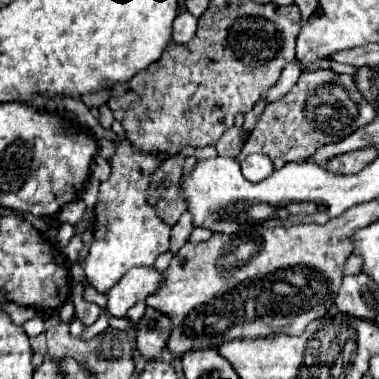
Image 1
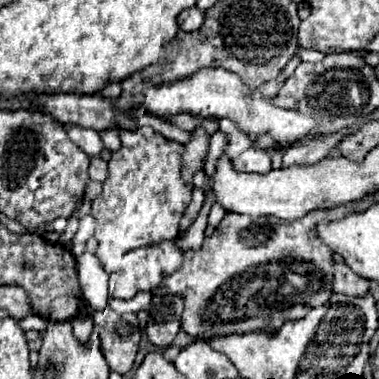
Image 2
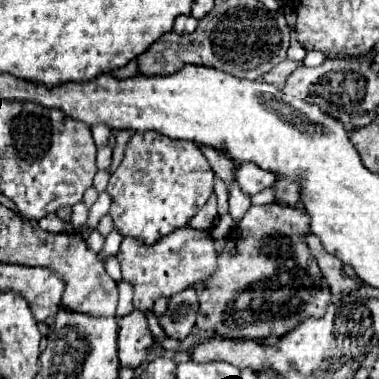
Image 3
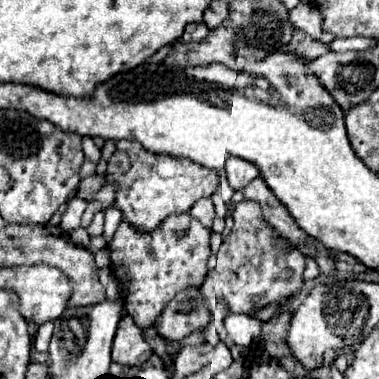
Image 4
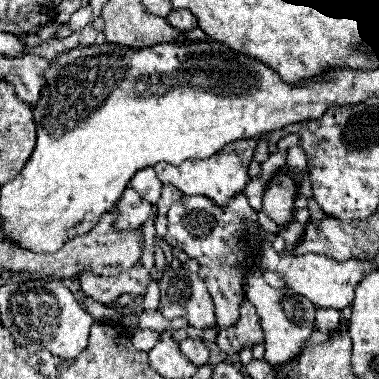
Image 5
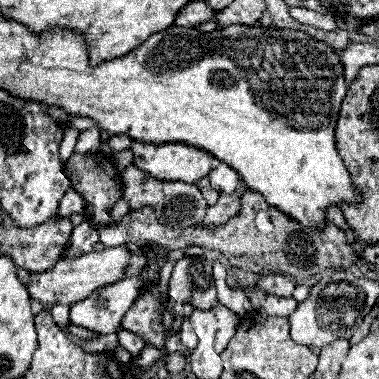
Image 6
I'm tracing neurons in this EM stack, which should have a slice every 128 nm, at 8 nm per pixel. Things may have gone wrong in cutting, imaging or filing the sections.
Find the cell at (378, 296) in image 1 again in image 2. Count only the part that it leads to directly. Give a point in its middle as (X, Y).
(346, 283)

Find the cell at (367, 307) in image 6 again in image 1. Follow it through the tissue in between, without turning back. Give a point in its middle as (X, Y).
(338, 349)

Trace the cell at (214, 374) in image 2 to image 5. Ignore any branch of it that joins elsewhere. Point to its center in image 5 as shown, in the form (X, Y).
(164, 359)

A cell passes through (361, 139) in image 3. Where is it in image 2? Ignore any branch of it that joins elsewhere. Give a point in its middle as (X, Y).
(355, 146)

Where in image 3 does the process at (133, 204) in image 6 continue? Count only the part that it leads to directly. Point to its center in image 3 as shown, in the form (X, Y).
(188, 256)

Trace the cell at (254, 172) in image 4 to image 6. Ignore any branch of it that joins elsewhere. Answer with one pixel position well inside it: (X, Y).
(224, 180)

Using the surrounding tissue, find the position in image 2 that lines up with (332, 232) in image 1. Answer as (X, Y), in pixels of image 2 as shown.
(333, 223)

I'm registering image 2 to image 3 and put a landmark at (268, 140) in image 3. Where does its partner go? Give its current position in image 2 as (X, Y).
(260, 131)

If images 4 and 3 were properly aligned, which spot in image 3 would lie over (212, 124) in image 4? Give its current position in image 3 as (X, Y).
(222, 116)

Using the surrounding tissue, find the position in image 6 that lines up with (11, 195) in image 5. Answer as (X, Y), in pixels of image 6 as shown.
(362, 190)

